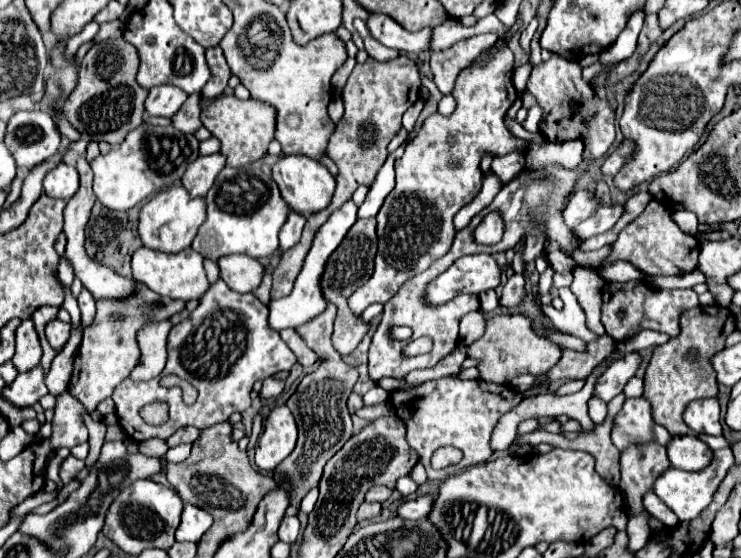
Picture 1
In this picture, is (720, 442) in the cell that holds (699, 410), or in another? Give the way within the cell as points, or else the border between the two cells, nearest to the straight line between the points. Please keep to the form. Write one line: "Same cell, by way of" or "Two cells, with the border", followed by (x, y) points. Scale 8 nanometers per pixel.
Two cells, with the border (689, 431), (714, 436), (722, 435)

